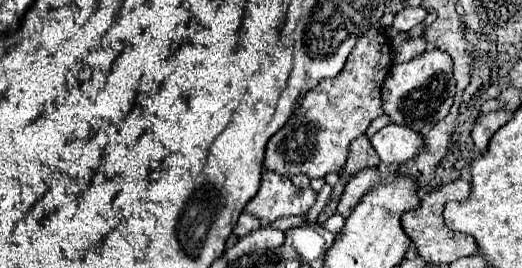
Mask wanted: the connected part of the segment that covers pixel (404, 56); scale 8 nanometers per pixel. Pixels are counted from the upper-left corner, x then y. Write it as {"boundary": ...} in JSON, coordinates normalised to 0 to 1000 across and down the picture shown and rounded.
{"boundary":[[[789,142],[782,157],[774,157],[770,172],[759,172],[755,194],[751,194],[751,231],[755,239],[770,239],[770,231],[782,231],[797,209],[805,209],[812,187],[816,187],[820,157],[812,142]]]}

